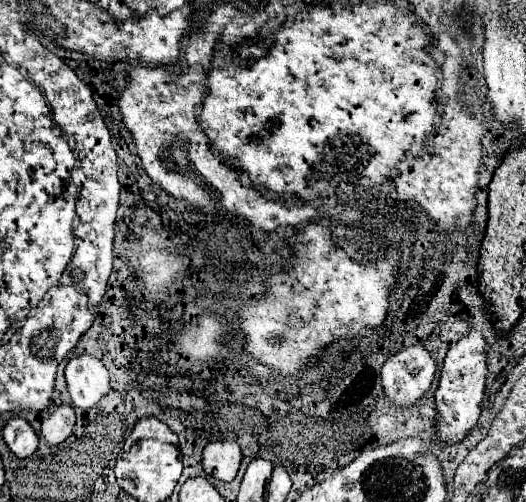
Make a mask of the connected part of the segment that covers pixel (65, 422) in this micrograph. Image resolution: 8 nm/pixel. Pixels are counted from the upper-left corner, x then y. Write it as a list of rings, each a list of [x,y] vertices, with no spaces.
[[[59,406],[53,414],[41,420],[41,436],[47,444],[63,444],[71,436],[75,412],[71,406]]]

